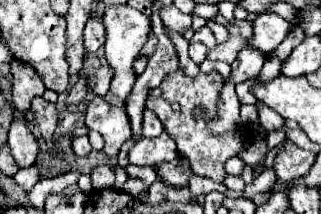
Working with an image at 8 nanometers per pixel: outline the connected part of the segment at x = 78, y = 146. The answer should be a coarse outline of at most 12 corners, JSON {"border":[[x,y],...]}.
{"border":[[88,136],[72,140],[76,156],[84,158],[90,154]]}

